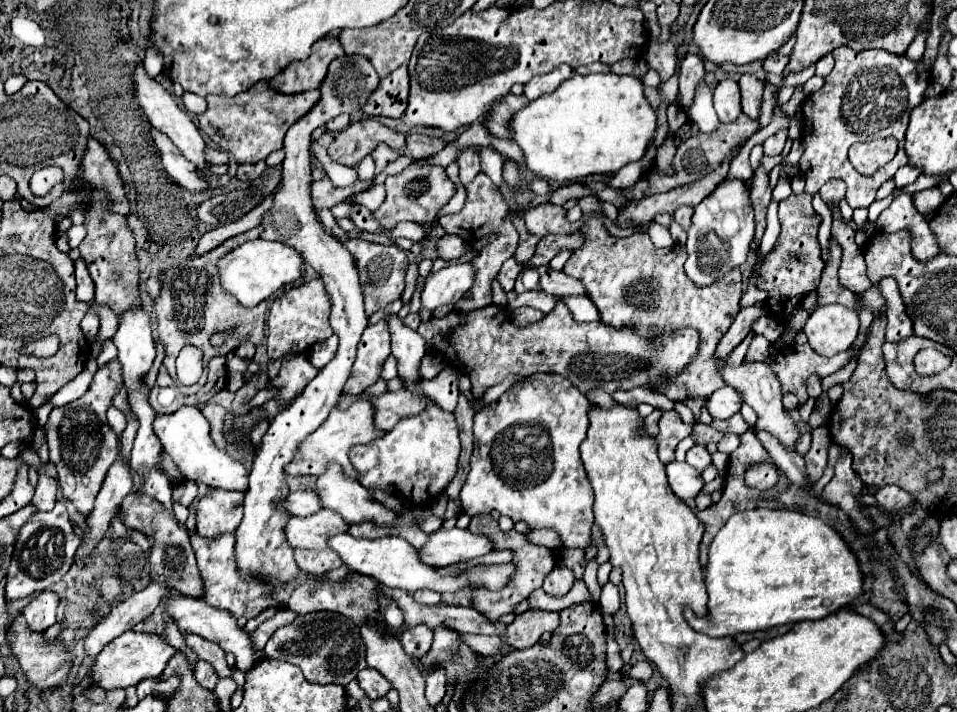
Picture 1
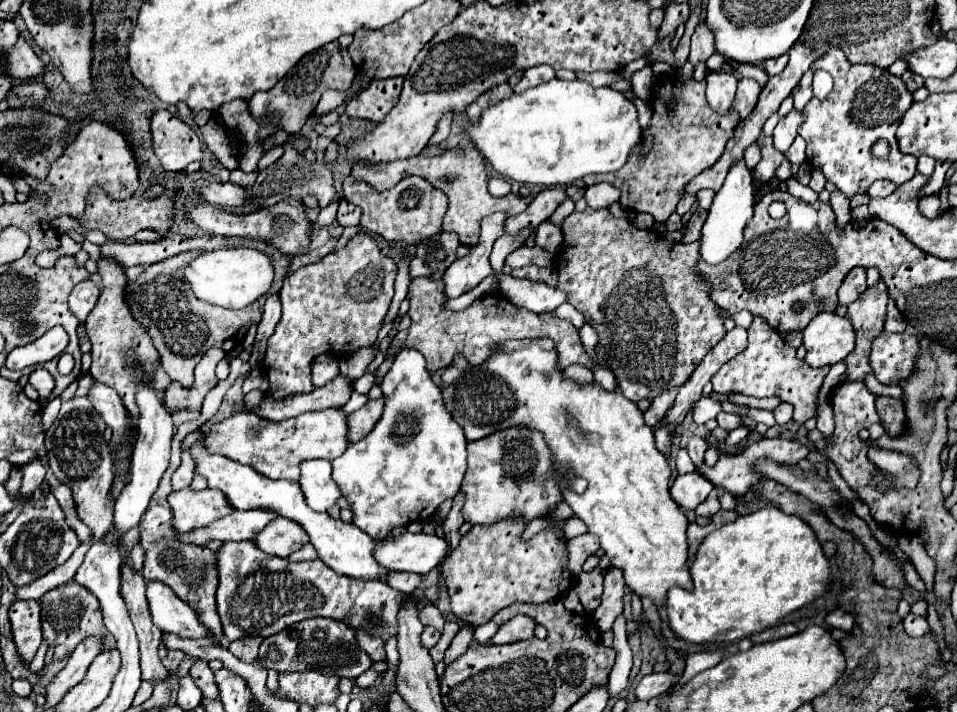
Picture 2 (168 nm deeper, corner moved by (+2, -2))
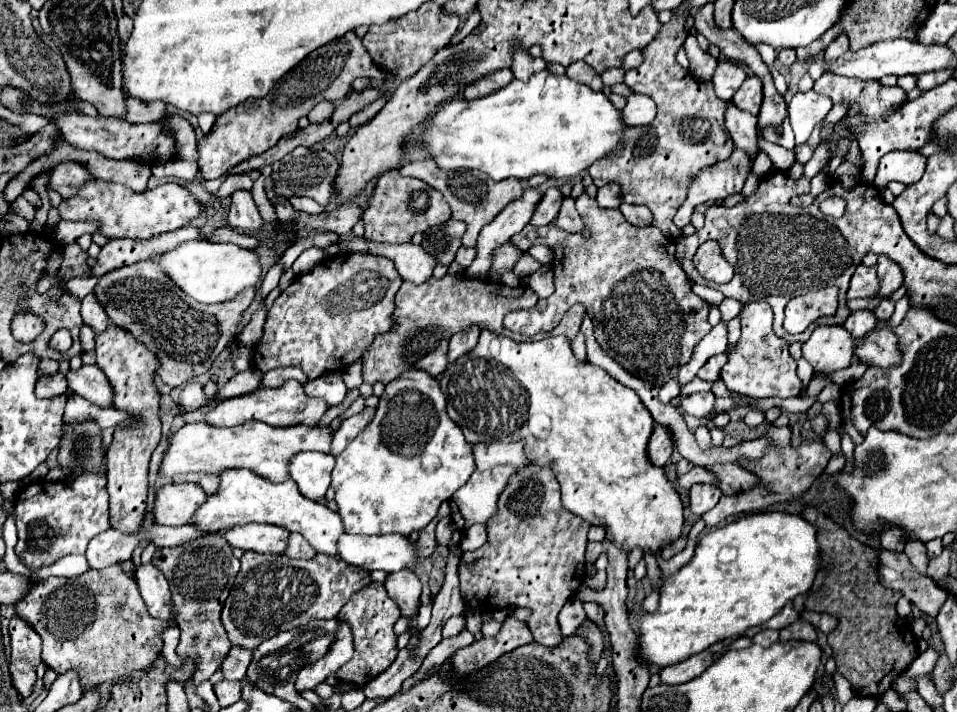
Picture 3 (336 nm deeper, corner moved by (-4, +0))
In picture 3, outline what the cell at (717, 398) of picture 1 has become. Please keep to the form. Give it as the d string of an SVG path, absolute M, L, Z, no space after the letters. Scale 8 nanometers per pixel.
M710 391L708 393L692 393L688 397L682 397L680 409L688 415L704 419L714 409L714 393L710 393Z

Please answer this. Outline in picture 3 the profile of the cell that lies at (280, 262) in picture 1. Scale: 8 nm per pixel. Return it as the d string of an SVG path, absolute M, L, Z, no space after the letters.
M184 241L176 249L158 257L160 269L190 297L200 303L222 303L238 295L244 287L254 287L260 277L260 263L256 251L242 249L234 243L214 241Z

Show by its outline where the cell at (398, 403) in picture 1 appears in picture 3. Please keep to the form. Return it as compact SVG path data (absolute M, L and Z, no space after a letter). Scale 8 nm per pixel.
M366 407L366 409L360 411L358 415L346 419L346 421L340 425L340 429L334 433L334 437L332 437L332 449L330 449L330 453L332 453L334 457L340 455L342 449L344 449L358 433L364 431L364 427L372 421L372 417L374 417L374 409L372 409L372 407Z

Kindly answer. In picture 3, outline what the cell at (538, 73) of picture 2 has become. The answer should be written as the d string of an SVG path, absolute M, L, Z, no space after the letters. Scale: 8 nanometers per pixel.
M514 39L514 55L512 55L510 69L514 71L516 79L528 81L528 77L532 73L538 73L538 71L546 69L546 61L542 57L530 57L528 49L524 49L524 45L520 45L520 41Z

